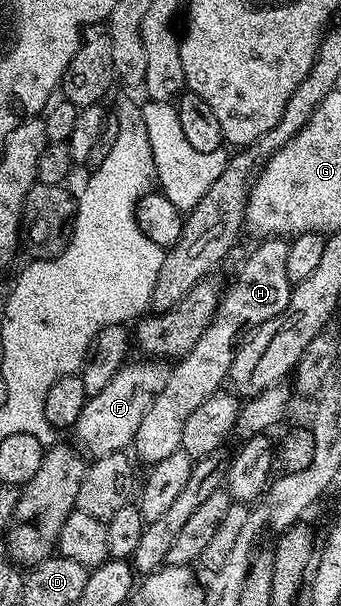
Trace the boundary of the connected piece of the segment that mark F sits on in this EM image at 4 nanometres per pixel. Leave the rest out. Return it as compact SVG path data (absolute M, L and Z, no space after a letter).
M132 360L123 366L110 380L110 384L106 384L106 388L98 392L98 396L89 398L88 403L82 408L82 416L78 416L74 427L74 435L76 434L77 438L75 441L89 455L92 453L93 459L127 451L136 441L138 424L142 424L142 416L146 416L158 392L166 388L166 380L170 373L169 367L160 360L140 361L144 362Z

